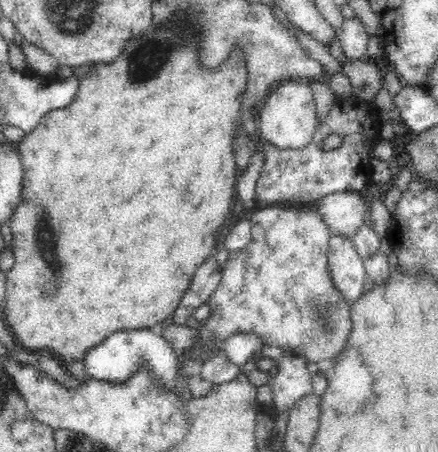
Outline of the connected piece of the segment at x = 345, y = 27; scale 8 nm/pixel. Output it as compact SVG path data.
M359 18L345 19L338 33L344 56L348 60L363 60L367 58L368 36L366 27Z

